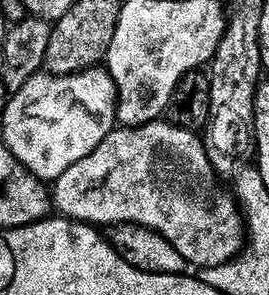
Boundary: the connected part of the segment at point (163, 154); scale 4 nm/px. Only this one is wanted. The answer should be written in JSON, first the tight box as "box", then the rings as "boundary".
{"box":[52,121,244,268],"boundary":[[[163,121],[122,125],[106,136],[80,161],[68,165],[52,183],[52,207],[59,216],[91,225],[137,223],[164,237],[184,257],[191,268],[220,266],[235,258],[244,247],[244,216],[235,196],[214,184],[215,164],[210,162],[208,147],[182,127]]]}

